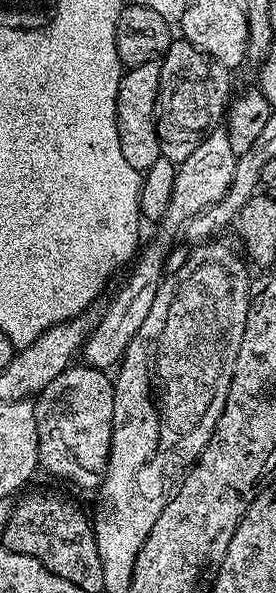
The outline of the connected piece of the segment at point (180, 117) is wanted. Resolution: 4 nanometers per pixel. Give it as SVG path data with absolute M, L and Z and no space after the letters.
M186 40L172 41L164 51L159 68L159 91L155 105L155 131L159 134L159 153L174 164L185 161L193 148L205 140L224 121L232 95L228 67L203 54Z

